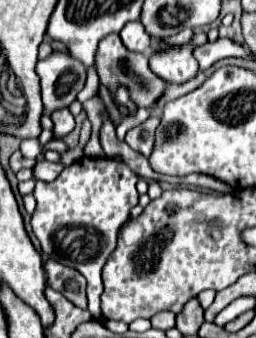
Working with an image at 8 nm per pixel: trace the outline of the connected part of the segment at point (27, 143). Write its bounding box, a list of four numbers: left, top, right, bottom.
[21,138,53,158]

